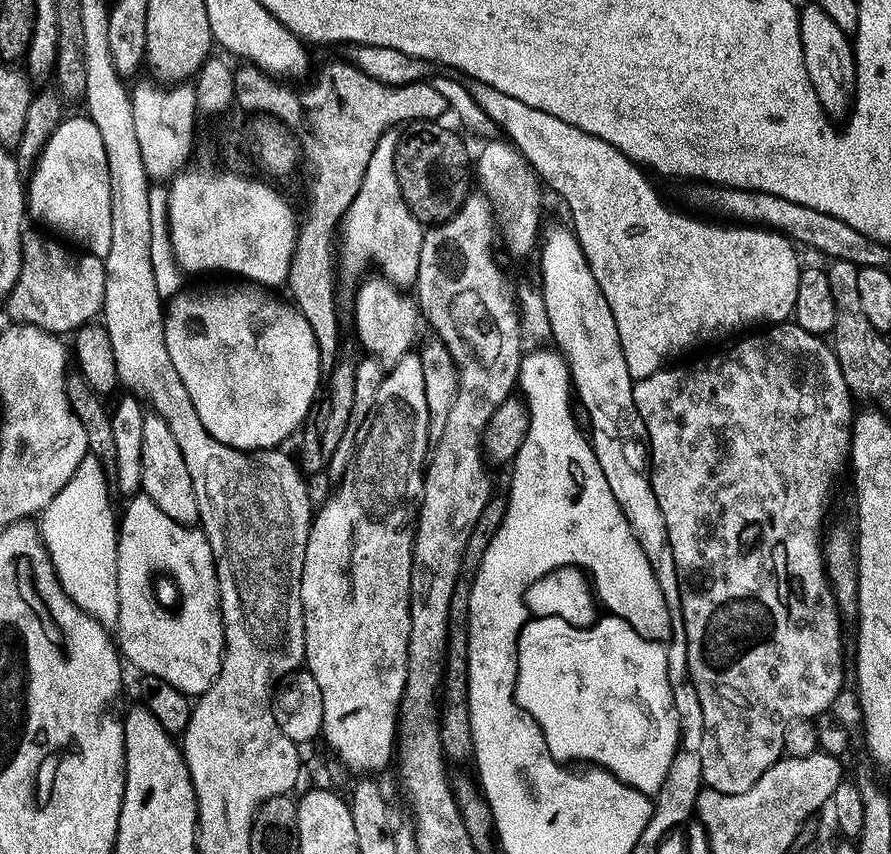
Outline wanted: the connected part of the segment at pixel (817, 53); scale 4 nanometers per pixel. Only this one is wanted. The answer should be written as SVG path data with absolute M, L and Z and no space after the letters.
M808 2L805 8L799 9L800 41L804 47L804 65L810 78L810 86L814 86L814 94L825 112L847 113L851 109L856 94L856 53L849 33L840 29L830 19L830 14L822 10L815 2Z

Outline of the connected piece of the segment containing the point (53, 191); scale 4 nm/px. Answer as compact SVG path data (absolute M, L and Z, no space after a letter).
M84 114L61 119L46 146L41 148L32 170L32 180L30 176L26 184L27 215L61 232L65 241L81 244L76 246L87 255L103 258L110 254L110 170L106 166L106 146L102 144L98 126Z

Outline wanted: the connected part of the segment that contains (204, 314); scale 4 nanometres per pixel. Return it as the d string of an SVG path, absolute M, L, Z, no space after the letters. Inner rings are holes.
M232 282L229 288L204 288L201 292L180 292L172 301L167 301L166 311L164 314L164 337L166 338L166 350L170 350L170 362L174 362L174 370L178 370L178 378L182 378L182 386L186 386L186 394L190 394L190 402L194 406L194 410L198 414L198 418L202 422L202 426L206 426L206 430L214 438L218 438L218 442L222 442L231 448L240 448L243 452L258 452L261 450L272 450L280 444L292 431L295 433L297 429L303 425L304 421L308 419L313 403L318 395L318 389L322 384L322 377L320 375L320 359L318 358L318 346L314 342L314 330L310 330L310 322L306 322L306 318L294 307L291 303L283 304L276 296L271 296L271 291L265 290L260 286L253 286L248 282Z

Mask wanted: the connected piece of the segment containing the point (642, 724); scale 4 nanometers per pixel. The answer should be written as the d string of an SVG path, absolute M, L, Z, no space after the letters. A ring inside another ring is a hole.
M608 623L607 626L600 625L599 628L593 628L591 631L585 630L573 630L572 628L567 628L566 626L558 626L557 624L544 624L542 626L534 626L532 628L524 628L519 639L518 647L518 674L516 675L516 703L522 706L522 710L526 714L530 714L534 718L534 722L538 722L538 726L542 730L544 735L544 741L546 746L550 750L553 760L558 760L561 762L572 762L568 760L581 760L581 765L584 766L595 766L598 768L603 768L604 771L612 773L612 775L617 776L624 784L628 784L634 790L639 792L646 792L649 794L655 794L658 792L659 788L663 784L663 779L666 778L666 772L670 769L670 762L673 761L676 755L677 749L680 747L680 732L679 732L679 719L676 717L674 698L671 694L670 679L667 678L667 660L668 660L668 649L664 644L655 644L652 640L647 640L642 633L639 632L639 627L633 626L632 624L627 625L615 625L613 623Z

